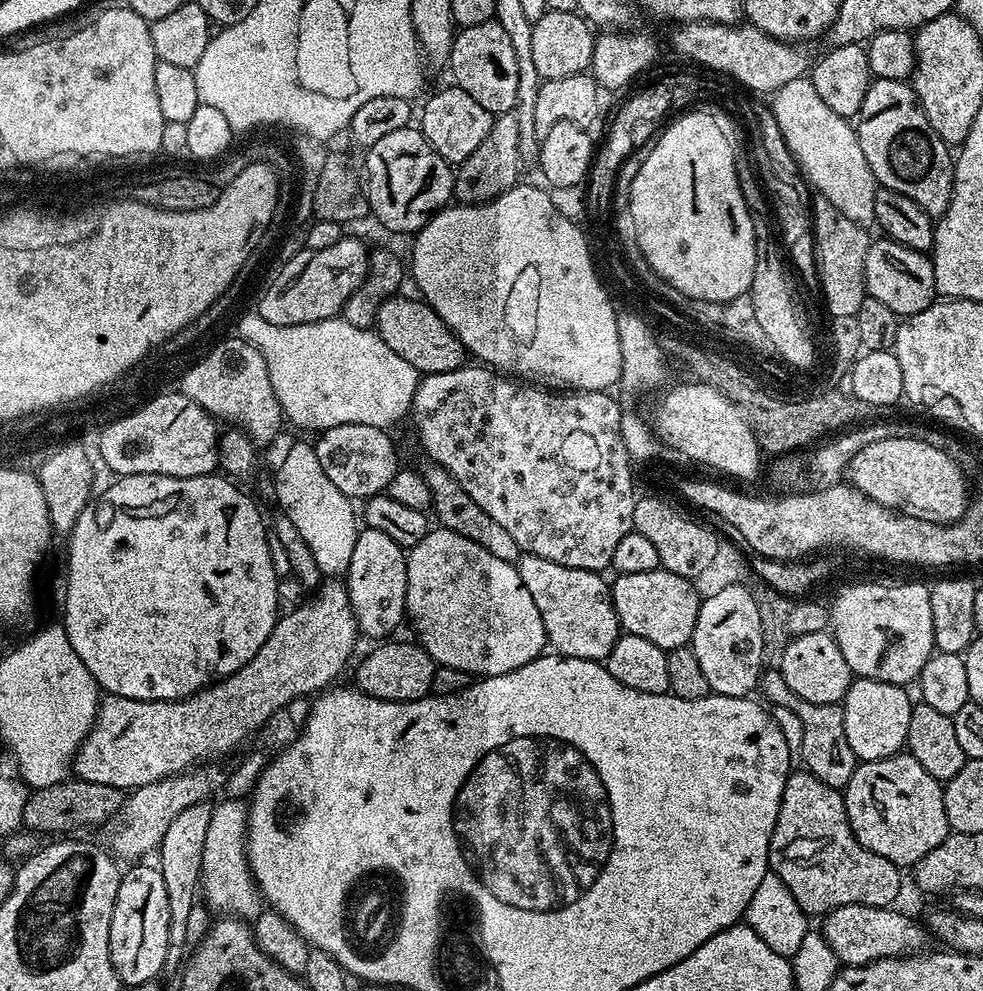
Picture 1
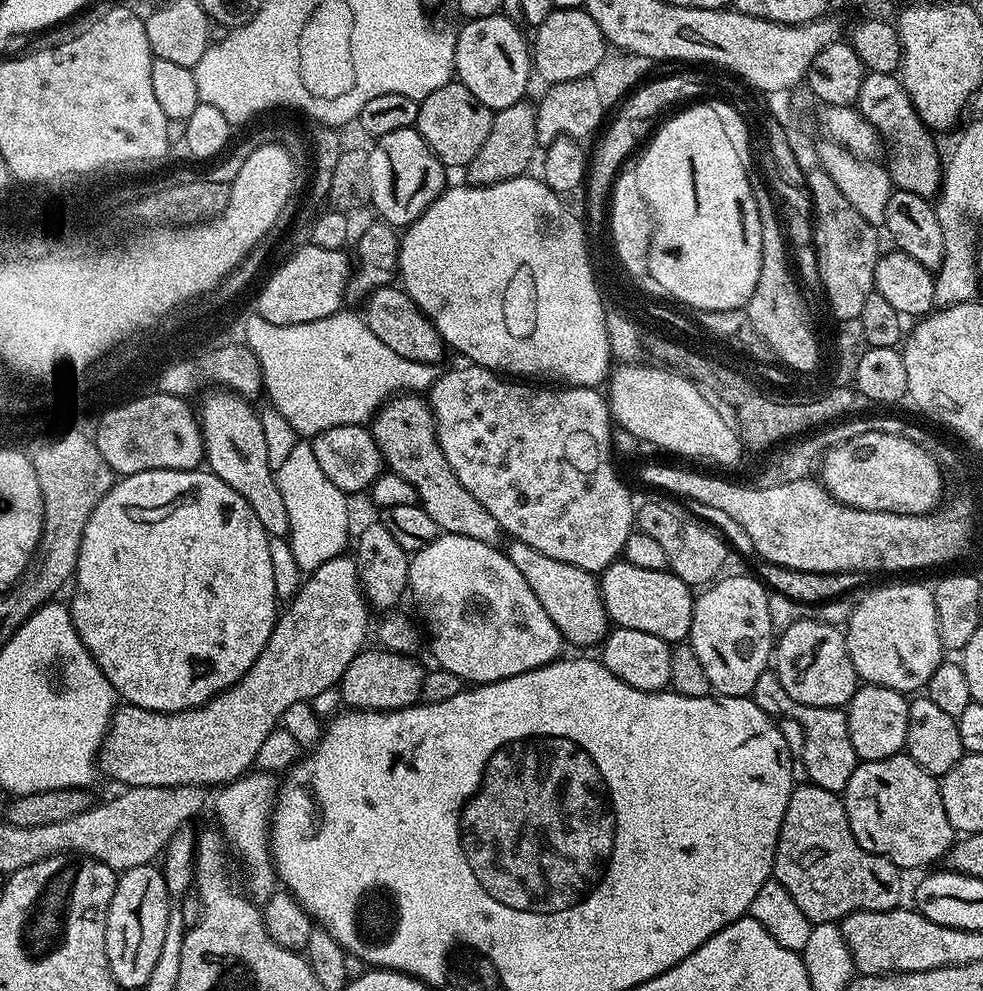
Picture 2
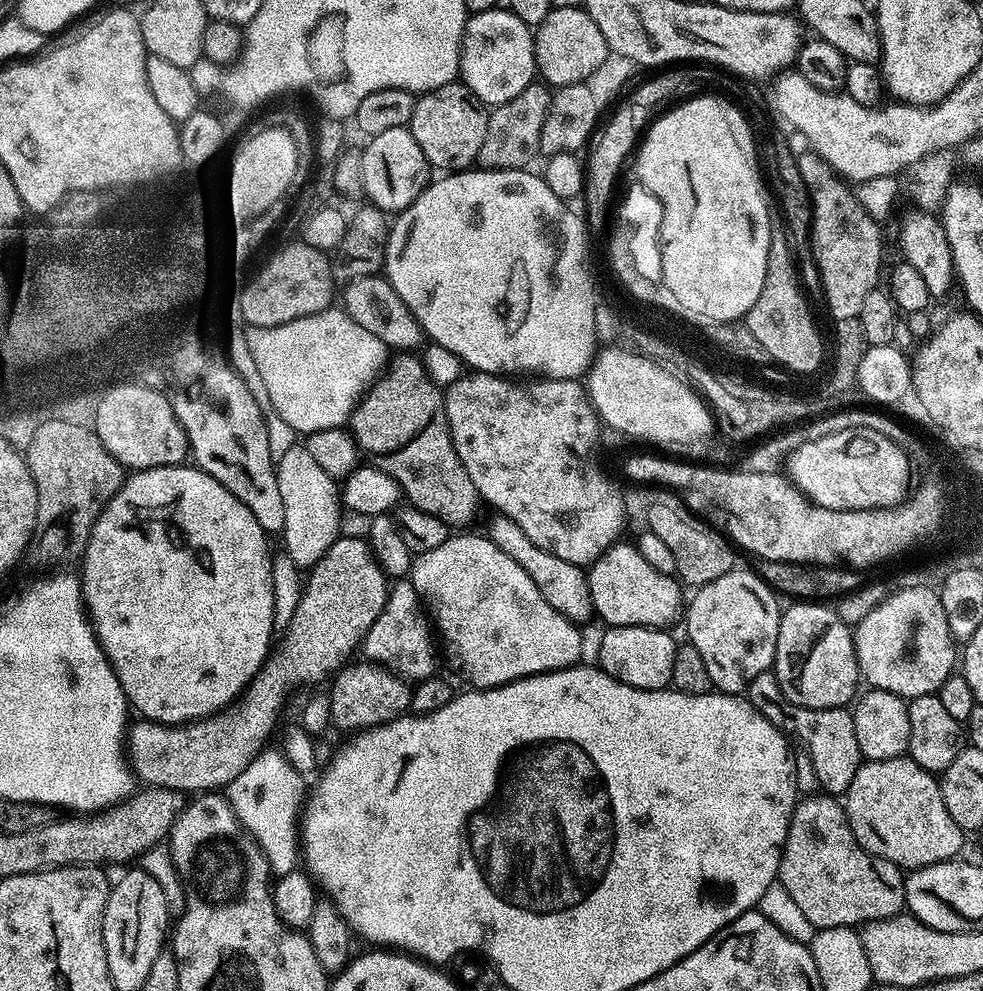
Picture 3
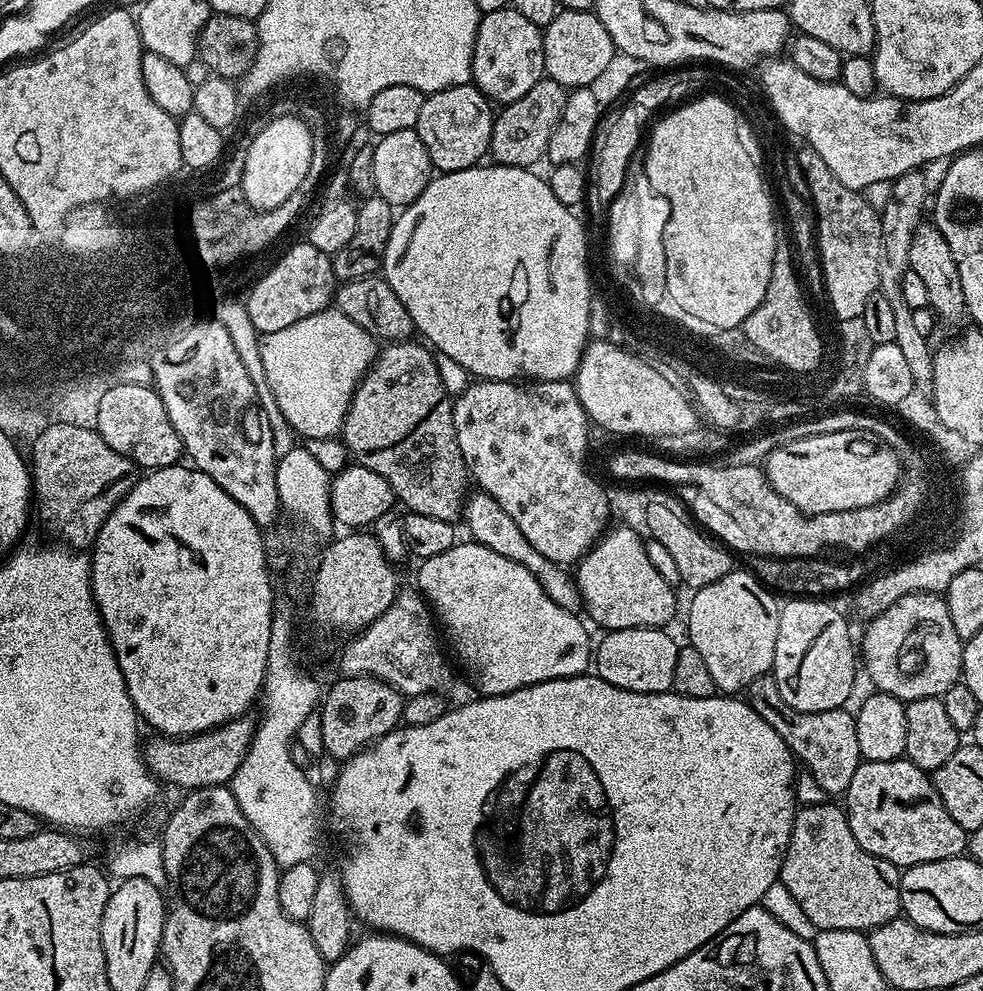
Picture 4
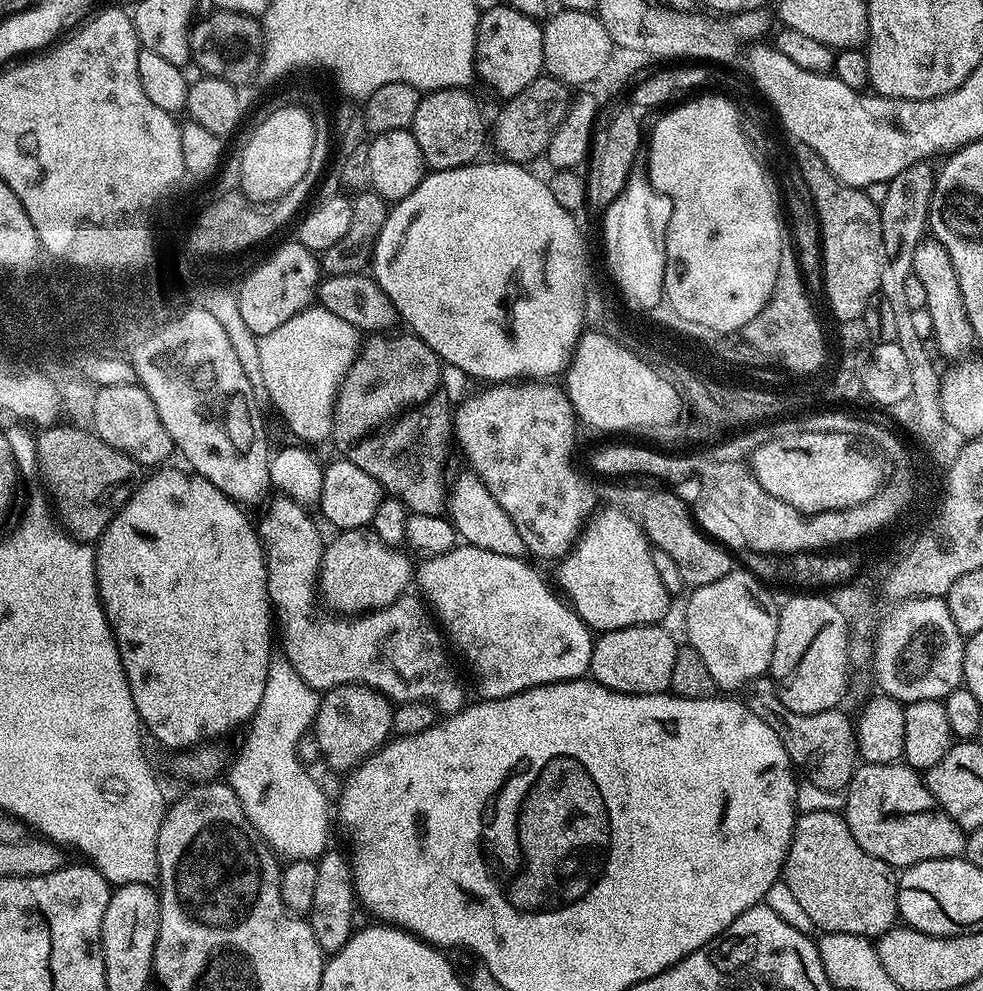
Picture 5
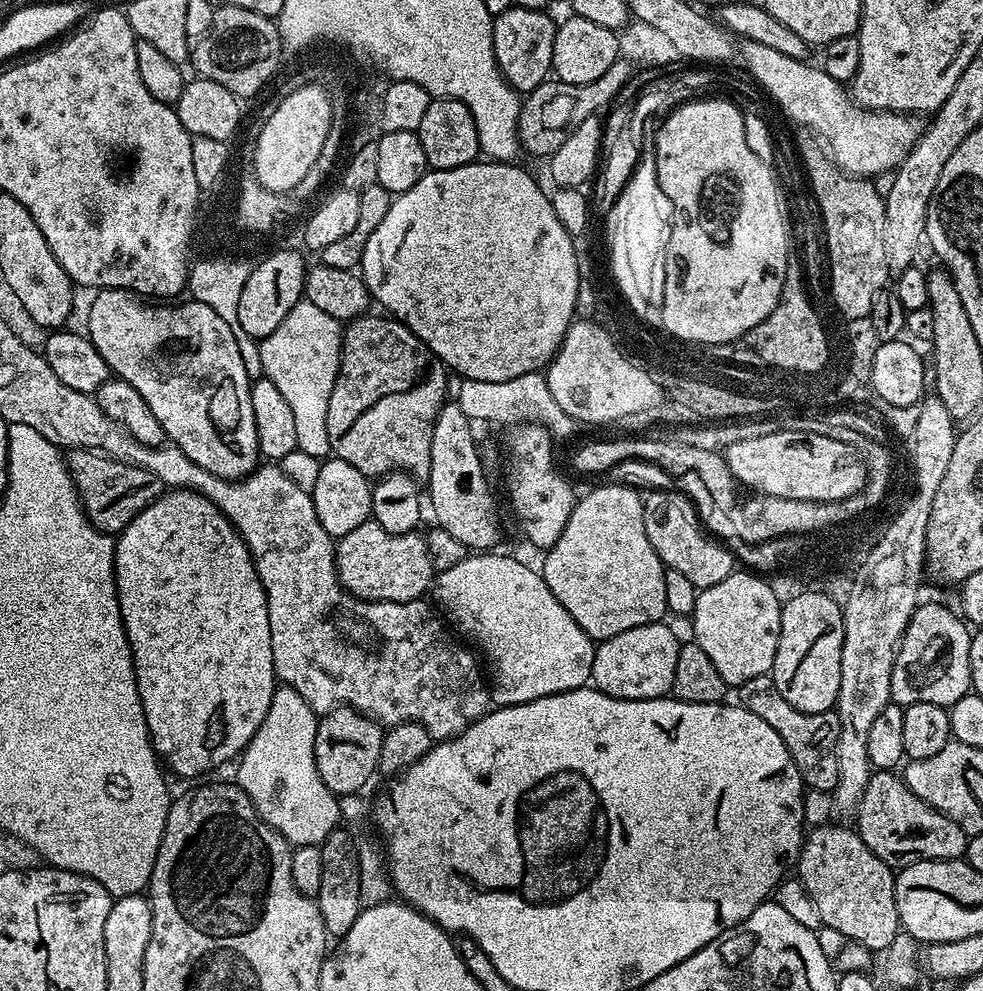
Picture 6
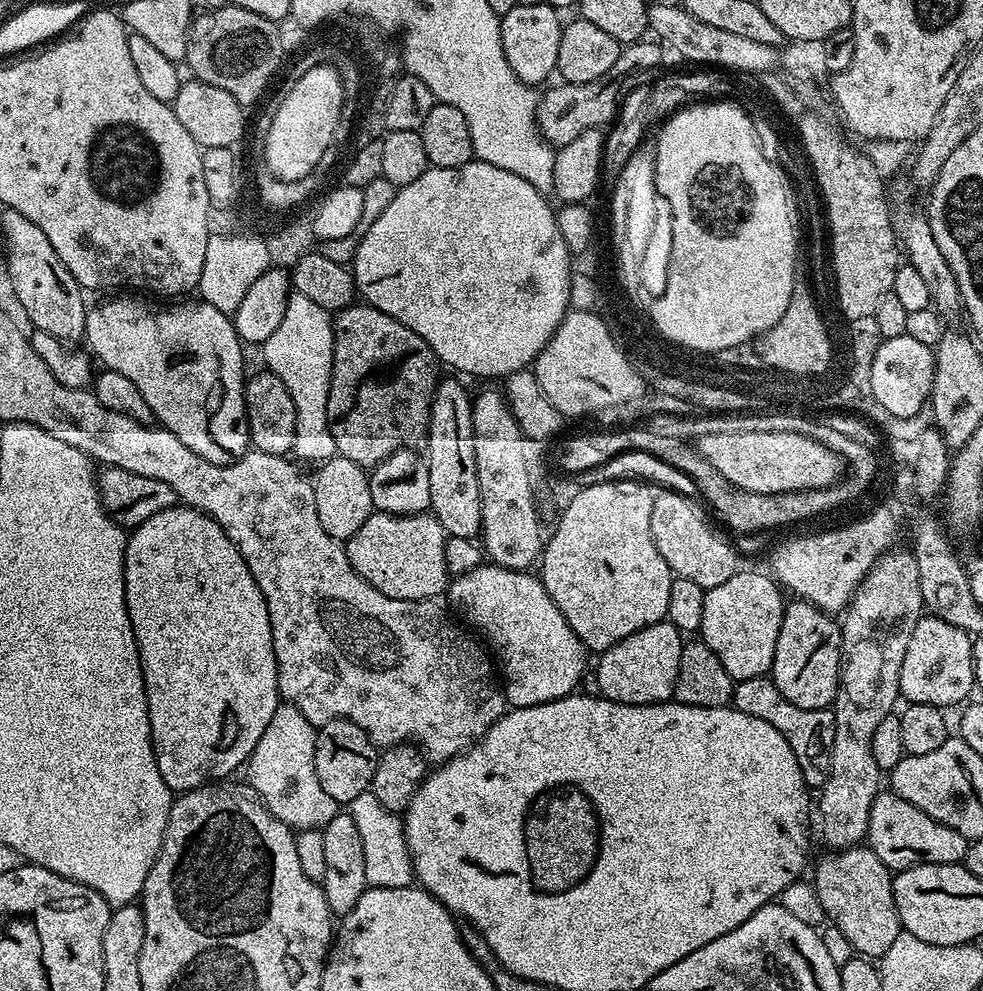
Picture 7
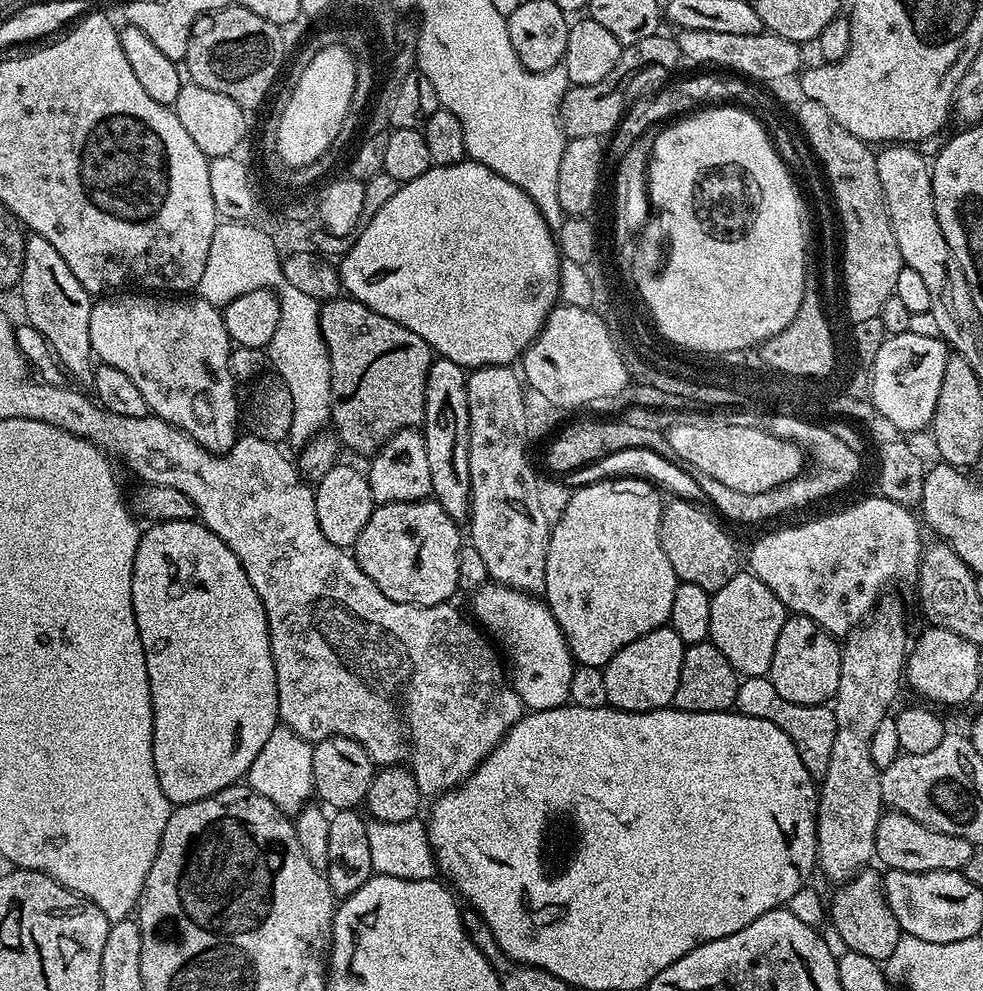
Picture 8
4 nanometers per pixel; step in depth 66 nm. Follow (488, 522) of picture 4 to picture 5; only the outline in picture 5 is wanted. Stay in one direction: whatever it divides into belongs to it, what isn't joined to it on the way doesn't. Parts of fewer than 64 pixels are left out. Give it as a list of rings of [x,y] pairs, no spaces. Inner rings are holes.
[[[463,470],[456,477],[451,477],[446,488],[446,512],[453,526],[456,528],[457,537],[465,545],[482,550],[490,550],[494,554],[506,554],[507,556],[520,556],[524,543],[522,534],[510,522],[506,510],[494,502],[494,494],[486,490],[486,486],[476,477],[471,470]]]

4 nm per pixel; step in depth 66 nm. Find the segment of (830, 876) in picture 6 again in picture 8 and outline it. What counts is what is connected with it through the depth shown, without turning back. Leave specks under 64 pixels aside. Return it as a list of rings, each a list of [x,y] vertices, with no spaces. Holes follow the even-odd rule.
[[[861,870],[851,879],[841,883],[830,898],[830,924],[836,927],[843,946],[849,952],[866,954],[866,958],[885,962],[901,936],[900,923],[894,918],[894,910],[886,902],[881,873]]]

